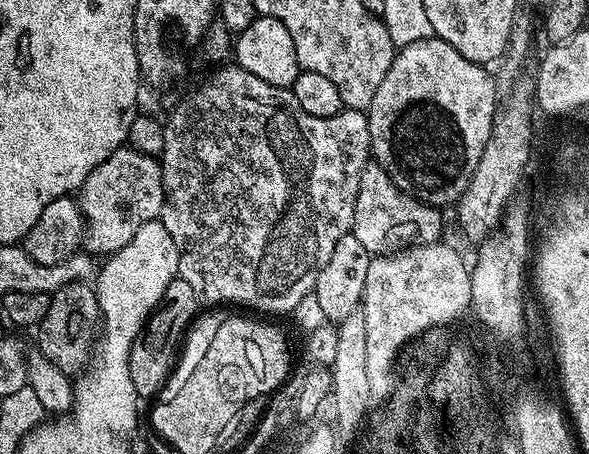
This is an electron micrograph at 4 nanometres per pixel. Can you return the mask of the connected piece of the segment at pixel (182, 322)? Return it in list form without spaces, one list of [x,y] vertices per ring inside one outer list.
[[[176,278],[169,282],[169,286],[165,286],[165,294],[161,294],[157,306],[143,323],[139,337],[135,339],[129,350],[127,365],[136,397],[154,398],[163,389],[164,382],[170,376],[172,368],[175,367],[181,341],[184,339],[187,329],[196,319],[195,304],[197,305],[195,291],[184,280]]]

